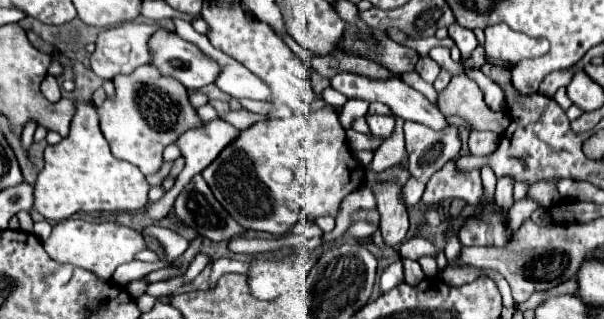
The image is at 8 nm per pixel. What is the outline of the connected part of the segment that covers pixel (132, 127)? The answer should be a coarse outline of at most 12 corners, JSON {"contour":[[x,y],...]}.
{"contour":[[153,65],[115,75],[97,107],[117,159],[145,175],[205,125],[177,79]]}

